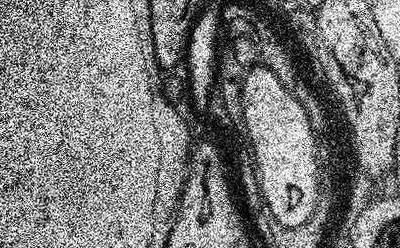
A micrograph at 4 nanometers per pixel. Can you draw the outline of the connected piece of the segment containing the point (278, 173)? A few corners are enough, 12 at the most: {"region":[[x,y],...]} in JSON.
{"region":[[248,70],[243,125],[264,204],[314,216],[315,146],[291,94]]}

